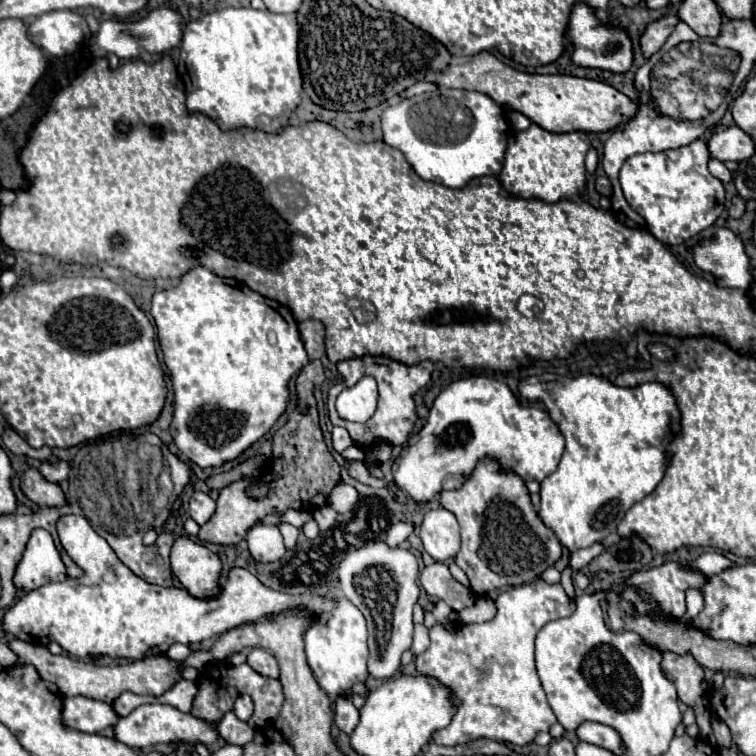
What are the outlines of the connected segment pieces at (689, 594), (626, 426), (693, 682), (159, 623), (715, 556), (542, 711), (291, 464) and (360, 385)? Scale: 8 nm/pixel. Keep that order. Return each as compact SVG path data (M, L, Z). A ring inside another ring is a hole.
M690 588L686 591L686 606L686 614L684 614L684 618L680 620L682 623L688 623L704 608L704 599L698 590Z
M594 374L578 378L554 378L550 382L526 380L532 386L534 398L540 398L548 410L548 416L562 432L566 446L556 472L552 472L540 486L540 518L552 528L558 540L570 550L588 548L594 542L604 540L616 532L616 526L630 510L632 504L648 496L664 478L668 468L668 446L680 434L680 410L674 394L662 382L646 382L634 388L620 388L610 380Z
M664 652L662 654L662 672L666 678L670 678L676 684L678 698L686 704L692 706L696 712L696 724L700 726L700 736L714 744L714 734L710 728L710 716L708 708L704 704L704 690L702 690L702 680L704 680L704 670L702 666L690 656L678 656L674 652Z
M62 516L56 530L58 538L62 538L62 548L84 570L84 576L46 584L24 594L2 616L2 628L24 642L40 646L58 642L62 650L76 658L110 656L142 660L164 654L174 642L206 642L230 628L246 622L258 622L264 616L278 614L282 610L306 608L312 614L320 614L332 608L332 596L312 596L306 602L300 596L268 590L244 568L232 568L228 572L226 582L220 584L218 596L196 598L184 588L162 588L138 578L118 560L108 542L94 532L84 516Z
M706 552L706 554L702 554L702 556L696 558L694 564L696 564L698 570L704 570L704 574L710 574L710 576L720 574L726 568L732 568L734 566L732 560L728 560L726 556L718 554L718 552Z
M538 578L532 584L522 584L502 592L496 598L496 606L498 606L496 616L484 624L460 624L454 632L448 632L442 624L434 624L430 628L430 648L424 654L416 656L416 672L438 680L442 686L450 688L456 696L454 702L456 714L452 716L452 722L446 728L440 728L432 734L436 744L456 746L478 738L492 738L506 744L526 746L536 738L538 732L548 732L550 726L556 724L556 716L546 700L544 688L536 674L534 638L544 624L570 616L576 608L574 602L566 596L560 584L552 586Z
M290 412L288 422L274 432L270 458L280 458L278 466L272 466L258 478L242 478L220 490L216 500L218 508L200 528L200 540L214 544L238 544L244 540L246 532L268 514L282 514L288 508L314 512L328 502L332 488L340 482L340 466L324 444L324 436L318 426L318 412L310 412L308 416Z
M364 376L354 386L344 388L340 392L336 400L336 408L340 418L364 424L374 416L376 402L378 402L376 380L372 376Z

